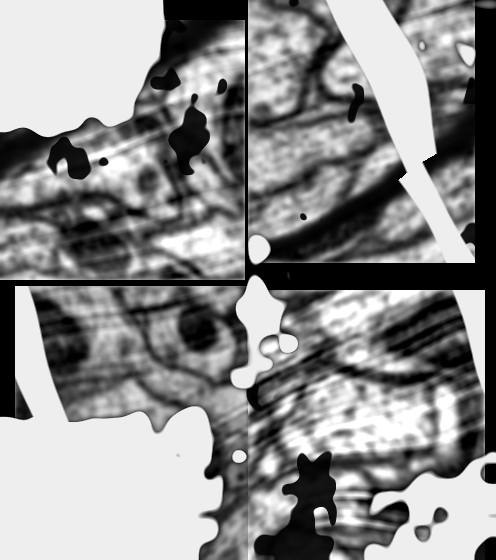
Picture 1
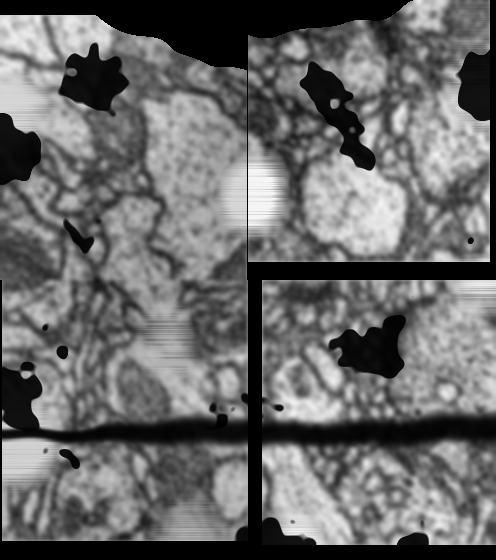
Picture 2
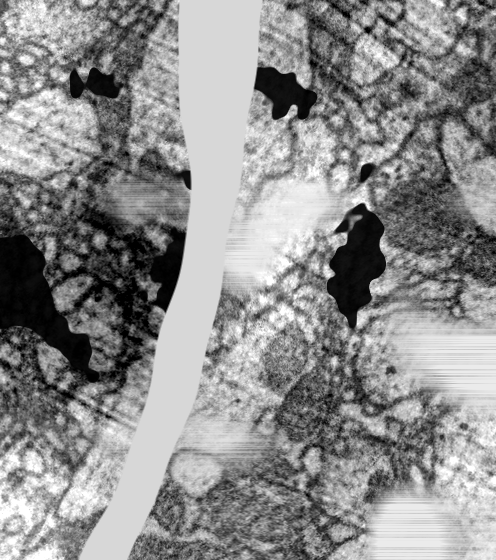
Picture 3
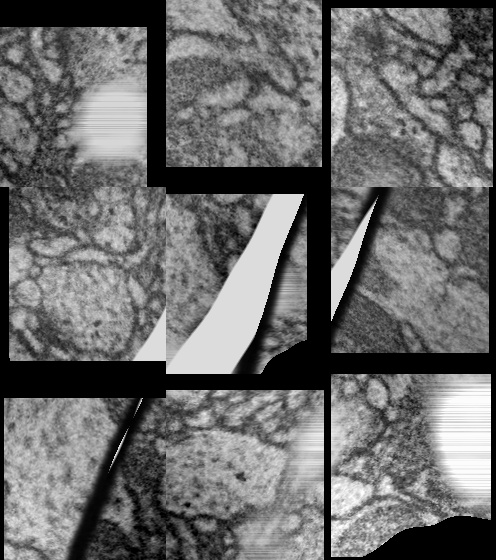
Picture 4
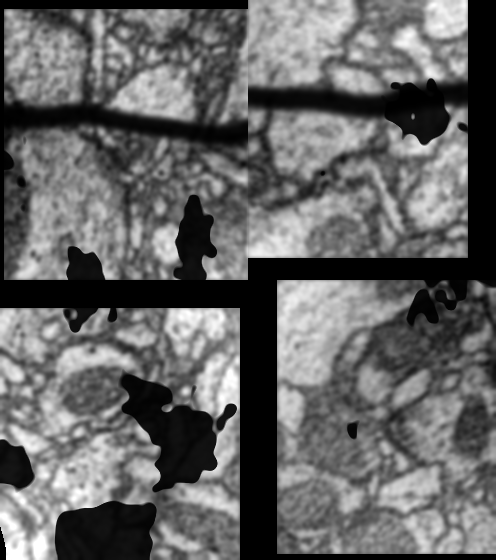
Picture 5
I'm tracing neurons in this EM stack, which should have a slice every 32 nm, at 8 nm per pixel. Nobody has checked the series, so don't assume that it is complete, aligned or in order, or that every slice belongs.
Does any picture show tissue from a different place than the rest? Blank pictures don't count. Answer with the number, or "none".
1

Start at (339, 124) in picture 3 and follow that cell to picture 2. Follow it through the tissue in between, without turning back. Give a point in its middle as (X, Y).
(105, 194)

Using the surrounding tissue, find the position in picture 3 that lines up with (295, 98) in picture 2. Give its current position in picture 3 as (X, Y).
(93, 41)

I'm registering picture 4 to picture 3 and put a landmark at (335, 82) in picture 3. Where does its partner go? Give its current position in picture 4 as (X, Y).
(470, 42)

